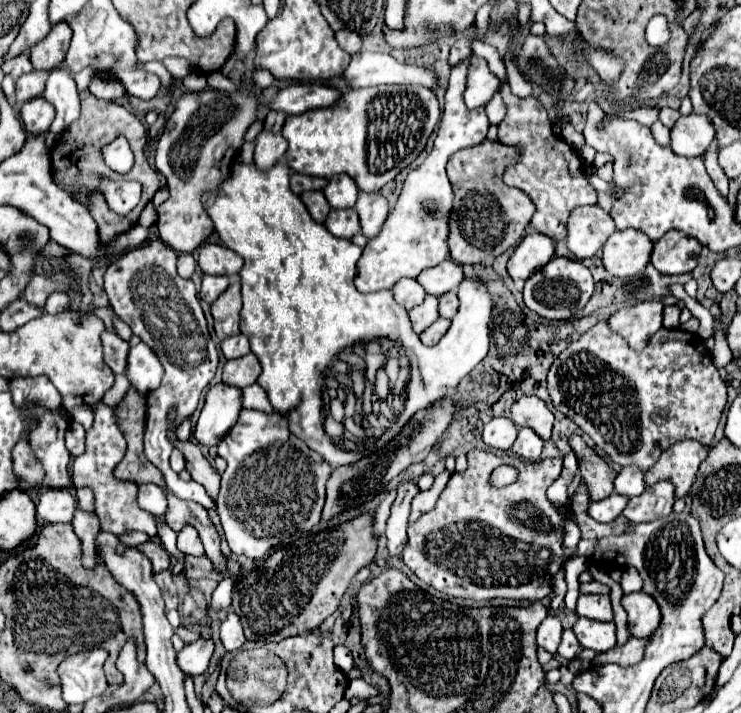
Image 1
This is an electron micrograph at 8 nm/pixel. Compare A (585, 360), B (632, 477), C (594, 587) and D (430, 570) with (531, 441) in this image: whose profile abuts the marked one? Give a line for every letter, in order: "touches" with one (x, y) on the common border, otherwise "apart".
A: apart
B: apart
C: apart
D: touches (523, 460)

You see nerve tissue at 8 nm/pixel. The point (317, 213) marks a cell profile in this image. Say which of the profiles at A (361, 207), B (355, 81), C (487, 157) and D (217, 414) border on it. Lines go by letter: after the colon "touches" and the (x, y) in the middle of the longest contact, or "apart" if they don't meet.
A: apart
B: apart
C: apart
D: apart

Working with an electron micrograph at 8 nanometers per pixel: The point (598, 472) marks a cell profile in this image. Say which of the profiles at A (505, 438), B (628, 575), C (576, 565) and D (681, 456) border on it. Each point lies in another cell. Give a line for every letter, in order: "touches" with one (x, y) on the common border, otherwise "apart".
A: apart
B: apart
C: apart
D: apart

